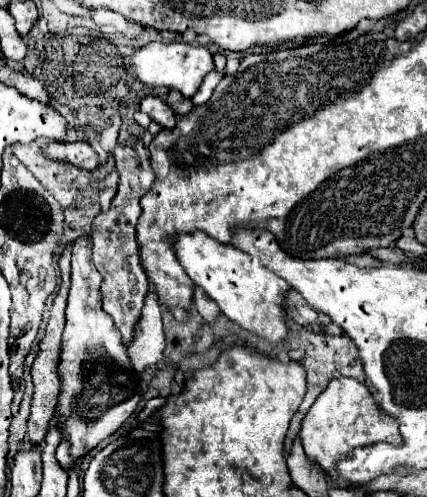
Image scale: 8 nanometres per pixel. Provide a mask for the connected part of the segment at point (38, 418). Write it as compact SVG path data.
M68 244L64 248L64 256L60 258L60 272L62 272L62 284L60 290L54 298L52 310L50 310L50 320L48 320L48 328L46 334L40 342L40 350L36 354L36 360L32 364L32 382L34 382L34 396L32 396L32 412L28 418L28 440L32 440L34 444L40 444L44 440L46 428L50 424L50 420L54 418L56 412L56 404L58 404L58 396L60 396L60 374L58 374L58 366L60 366L60 348L62 348L62 330L64 330L64 308L66 308L66 294L70 288L70 250L72 244Z

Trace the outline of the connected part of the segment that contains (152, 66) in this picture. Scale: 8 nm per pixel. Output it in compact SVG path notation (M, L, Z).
M150 42L132 54L132 76L144 86L164 86L168 90L178 90L184 98L192 98L202 84L202 78L214 70L212 54L204 46L186 44L186 42Z

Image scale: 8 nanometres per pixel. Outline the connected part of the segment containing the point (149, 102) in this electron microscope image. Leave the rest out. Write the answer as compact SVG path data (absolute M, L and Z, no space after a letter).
M146 96L142 102L140 102L140 110L146 112L156 124L160 124L162 128L172 128L176 124L176 116L174 112L170 110L170 106L160 100L160 98L154 98L154 96Z

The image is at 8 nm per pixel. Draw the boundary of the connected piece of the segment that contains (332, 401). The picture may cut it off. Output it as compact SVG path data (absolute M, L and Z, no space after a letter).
M336 378L328 384L328 388L316 398L310 412L302 420L300 430L302 446L308 458L316 460L320 468L332 476L336 474L334 466L338 456L350 454L358 446L370 446L376 442L400 442L400 432L396 420L382 416L378 410L376 400L372 398L370 390L358 382L356 378Z

